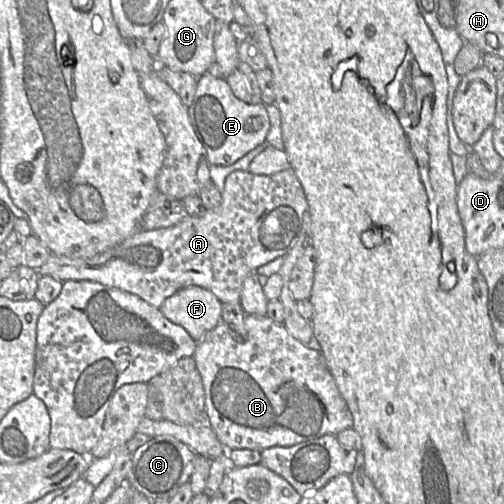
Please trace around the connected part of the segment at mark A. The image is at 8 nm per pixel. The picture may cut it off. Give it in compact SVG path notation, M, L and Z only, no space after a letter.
M290 167L273 175L255 175L248 171L236 170L231 172L225 179L224 189L221 192L222 202L218 208L206 210L201 216L186 216L183 220L174 226L166 228L157 228L152 230L138 230L131 237L123 242L111 247L110 249L91 258L70 258L66 256L58 256L51 254L47 261L39 268L40 276L50 276L61 282L74 281L91 281L102 285L118 288L120 290L137 295L150 305L160 308L166 298L177 292L178 290L197 285L209 289L215 294L219 301L223 303L240 303L243 281L251 272L257 271L257 268L264 265L277 257L286 255L300 236L303 215L308 211L308 202L304 190Z

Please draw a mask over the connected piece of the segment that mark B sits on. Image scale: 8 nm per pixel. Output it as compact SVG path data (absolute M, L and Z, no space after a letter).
M246 314L244 325L247 330L247 337L244 342L236 341L228 331L227 324L220 319L217 326L207 332L203 338L197 342L197 347L193 355L196 362L196 369L199 371L205 390L205 411L207 423L215 431L217 438L228 450L251 449L262 452L274 446L293 446L307 440L312 440L325 434L337 435L340 431L352 427L353 418L349 408L341 396L336 382L326 364L321 350L311 349L295 339L286 329L283 323L276 323L267 315L255 316Z

